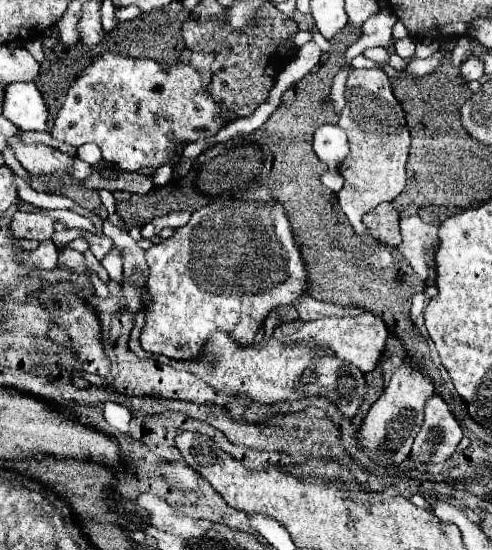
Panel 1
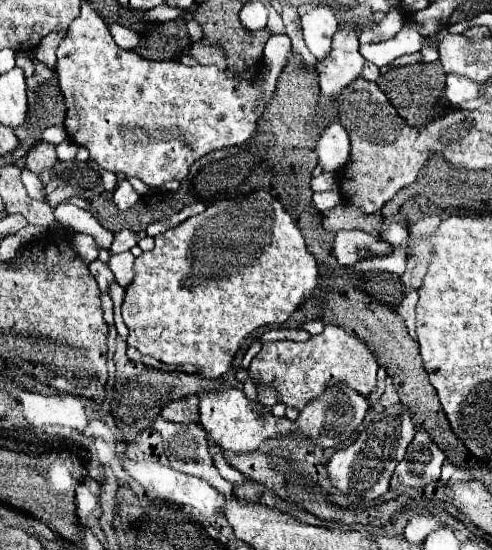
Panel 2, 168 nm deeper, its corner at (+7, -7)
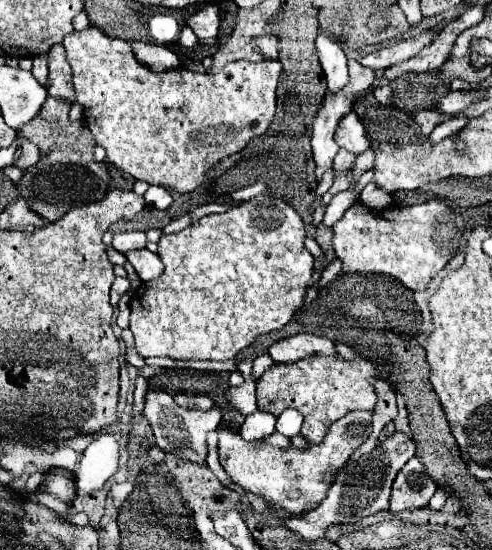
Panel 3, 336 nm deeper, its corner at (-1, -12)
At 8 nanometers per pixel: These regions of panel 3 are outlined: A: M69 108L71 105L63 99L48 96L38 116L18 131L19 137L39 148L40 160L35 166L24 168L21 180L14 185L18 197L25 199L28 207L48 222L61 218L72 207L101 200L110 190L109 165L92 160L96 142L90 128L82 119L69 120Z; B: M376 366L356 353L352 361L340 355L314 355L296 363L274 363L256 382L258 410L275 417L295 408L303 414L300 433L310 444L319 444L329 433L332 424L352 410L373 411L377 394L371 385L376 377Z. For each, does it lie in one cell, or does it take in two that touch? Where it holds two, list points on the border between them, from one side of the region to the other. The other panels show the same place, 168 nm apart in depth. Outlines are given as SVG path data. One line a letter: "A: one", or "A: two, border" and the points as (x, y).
A: one
B: one

